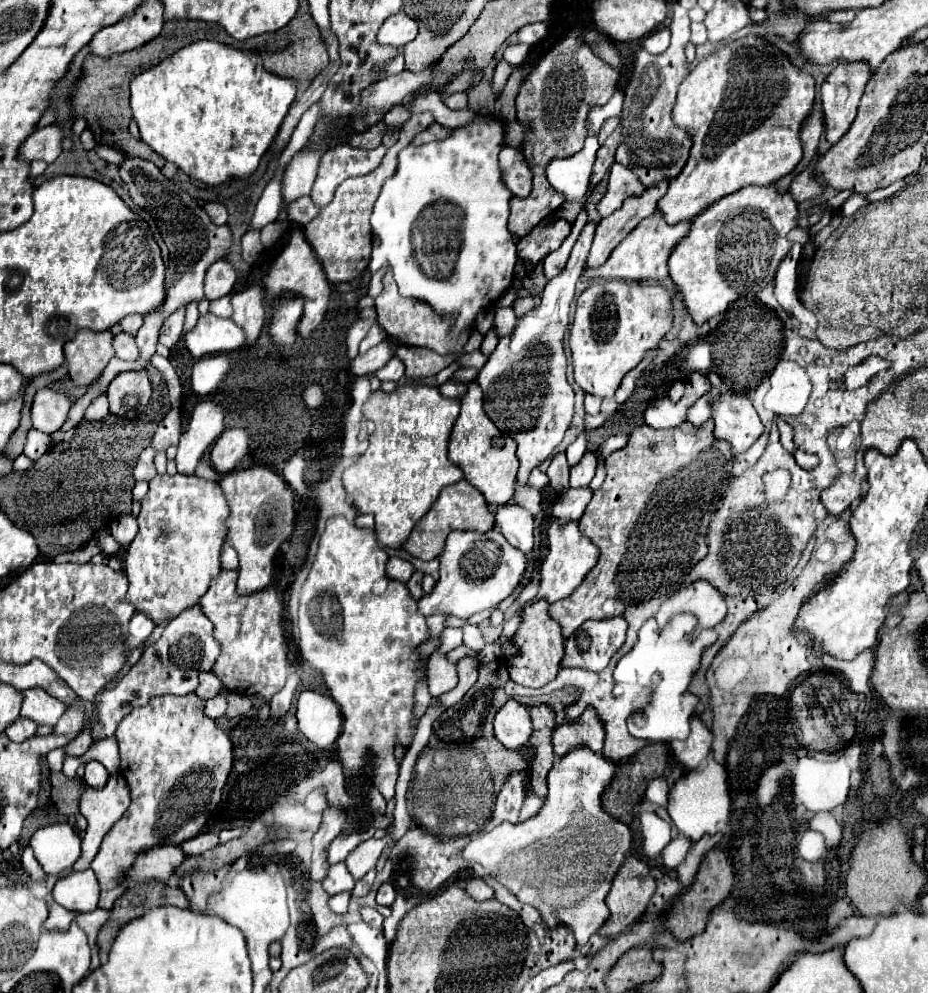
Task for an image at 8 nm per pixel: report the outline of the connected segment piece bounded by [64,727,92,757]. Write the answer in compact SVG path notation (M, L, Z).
M86 727L86 729L82 729L82 733L78 733L78 735L74 737L74 741L68 743L68 747L64 747L64 751L66 751L68 755L80 757L80 755L84 755L84 753L88 751L90 745L92 745L92 735L90 735L90 727Z

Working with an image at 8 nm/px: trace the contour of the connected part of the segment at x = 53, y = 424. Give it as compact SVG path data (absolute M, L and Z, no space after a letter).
M40 389L36 391L32 409L30 409L30 419L32 419L32 427L42 431L42 433L54 433L62 427L62 423L66 421L68 409L70 409L72 401L68 395L52 391L52 389Z

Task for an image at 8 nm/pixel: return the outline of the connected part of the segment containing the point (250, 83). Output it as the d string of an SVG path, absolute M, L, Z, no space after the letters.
M216 41L182 47L130 83L132 117L142 141L206 185L254 173L294 97L296 81L266 71L260 53L244 53Z

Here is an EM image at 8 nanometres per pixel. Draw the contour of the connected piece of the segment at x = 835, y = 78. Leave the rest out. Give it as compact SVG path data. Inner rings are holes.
M842 61L838 63L836 69L830 71L830 75L822 83L822 107L824 107L824 117L826 117L826 139L828 143L838 143L838 139L844 135L844 131L850 127L850 123L856 117L856 109L860 103L860 97L864 93L866 81L870 79L870 63L868 61Z

